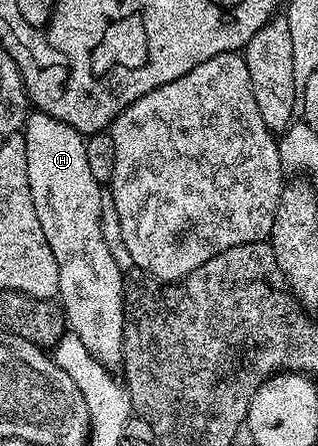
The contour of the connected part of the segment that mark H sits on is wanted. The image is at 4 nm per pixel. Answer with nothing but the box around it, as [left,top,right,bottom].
[21,110,125,369]

